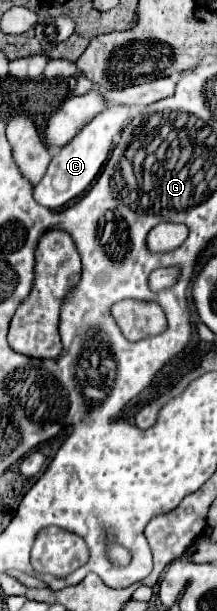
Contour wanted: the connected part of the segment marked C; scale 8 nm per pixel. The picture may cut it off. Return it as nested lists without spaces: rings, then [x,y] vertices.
[[[111,105],[107,111],[97,115],[83,131],[75,135],[71,143],[67,143],[55,153],[45,177],[39,181],[39,185],[35,185],[35,193],[33,193],[35,201],[43,207],[59,209],[67,205],[71,199],[79,197],[99,175],[105,161],[111,157],[111,151],[115,149],[121,135],[119,125],[127,125],[129,121],[131,121],[131,109],[127,105]]]

